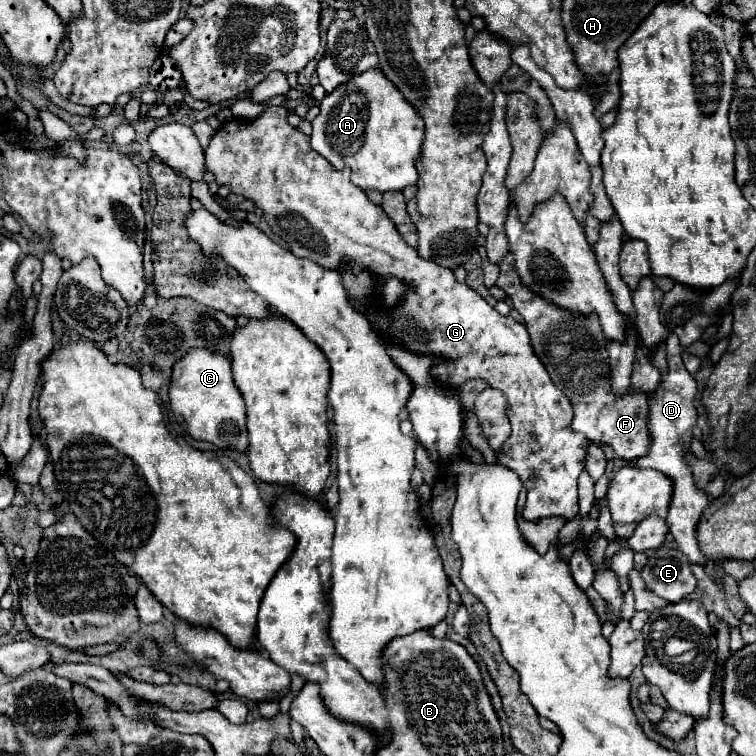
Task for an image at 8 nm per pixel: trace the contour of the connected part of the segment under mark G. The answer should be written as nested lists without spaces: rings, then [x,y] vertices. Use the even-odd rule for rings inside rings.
[[[266,106],[266,110],[254,120],[230,118],[222,122],[220,130],[212,136],[206,148],[206,168],[214,174],[218,186],[230,186],[230,192],[252,200],[264,210],[268,226],[284,242],[288,242],[292,254],[298,258],[308,258],[324,268],[338,270],[342,260],[348,260],[354,272],[366,268],[378,276],[392,274],[412,286],[406,300],[392,312],[368,314],[376,330],[390,336],[410,350],[444,354],[452,358],[452,366],[440,366],[440,374],[448,374],[456,386],[470,378],[484,378],[492,388],[502,390],[508,396],[508,416],[512,422],[512,436],[502,446],[504,454],[500,462],[514,470],[526,490],[528,500],[522,516],[526,520],[540,520],[544,516],[566,516],[578,514],[578,476],[584,470],[584,454],[588,440],[570,428],[572,422],[572,402],[554,386],[540,358],[530,346],[530,338],[524,324],[518,324],[510,316],[500,316],[478,292],[466,284],[456,282],[448,268],[442,268],[430,260],[418,256],[416,248],[410,248],[398,234],[394,222],[384,214],[384,210],[368,200],[364,190],[356,190],[350,182],[348,170],[336,170],[326,158],[316,154],[308,142],[308,136],[298,128],[288,124],[286,106]]]

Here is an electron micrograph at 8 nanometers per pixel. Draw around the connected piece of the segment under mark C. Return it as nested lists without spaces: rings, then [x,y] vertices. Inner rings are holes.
[[[192,348],[172,366],[169,384],[171,409],[177,421],[196,440],[212,442],[218,448],[232,448],[244,452],[246,436],[246,408],[238,386],[232,380],[230,360],[224,354],[206,348]]]

